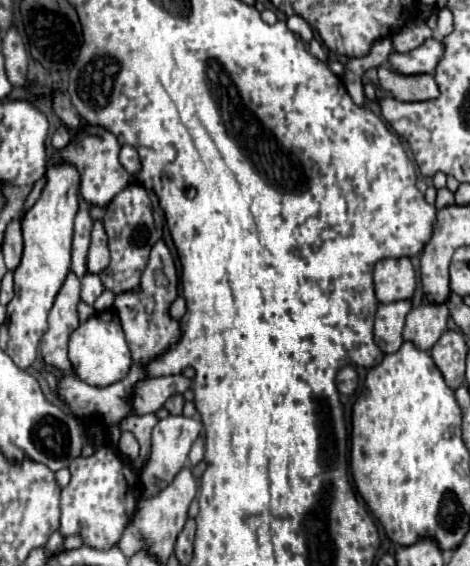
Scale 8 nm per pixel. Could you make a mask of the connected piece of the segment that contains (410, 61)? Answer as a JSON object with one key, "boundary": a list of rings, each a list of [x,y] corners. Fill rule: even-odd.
{"boundary":[[[428,38],[422,46],[418,46],[412,52],[406,52],[406,54],[392,52],[388,58],[388,64],[390,68],[402,74],[424,74],[424,72],[434,74],[438,62],[442,60],[442,52],[444,52],[442,40]]]}

